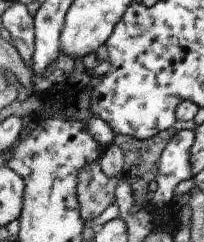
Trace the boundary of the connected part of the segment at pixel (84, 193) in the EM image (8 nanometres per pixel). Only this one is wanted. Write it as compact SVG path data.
M99 162L91 163L83 169L78 184L78 195L83 218L89 221L98 217L103 210L115 204L119 176L111 177L103 174Z

